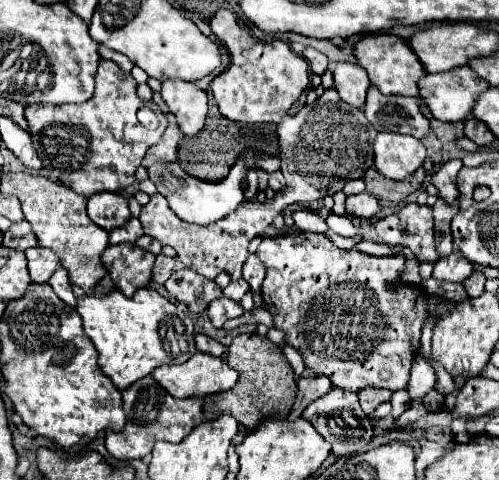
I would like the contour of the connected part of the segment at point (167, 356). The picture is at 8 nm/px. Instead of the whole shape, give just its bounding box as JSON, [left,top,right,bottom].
[76,288,196,390]

